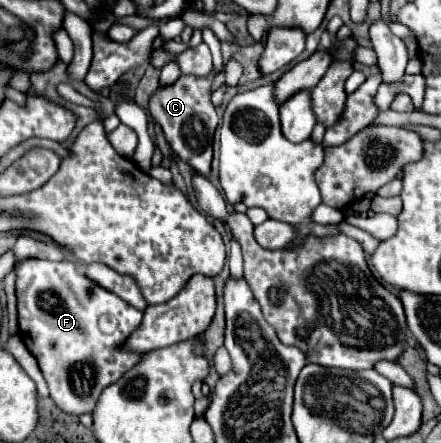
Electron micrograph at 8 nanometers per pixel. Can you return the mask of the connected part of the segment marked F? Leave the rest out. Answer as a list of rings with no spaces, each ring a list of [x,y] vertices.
[[[39,259],[21,261],[17,267],[17,309],[21,315],[19,319],[21,339],[29,349],[29,353],[37,359],[53,401],[65,413],[71,415],[91,413],[101,391],[107,385],[119,381],[123,373],[127,373],[143,359],[143,353],[123,349],[123,343],[141,325],[143,313],[133,305],[125,303],[115,293],[109,293],[103,287],[89,281],[71,261],[59,261],[59,263]]]

